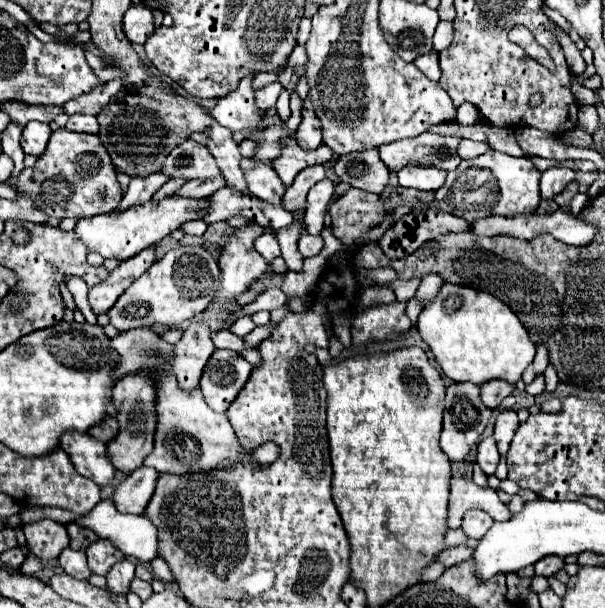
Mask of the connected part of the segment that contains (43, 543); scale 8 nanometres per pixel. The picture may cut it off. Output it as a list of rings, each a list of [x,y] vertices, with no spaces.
[[[38,520],[32,524],[24,524],[26,548],[38,556],[40,560],[58,558],[64,548],[68,548],[66,526],[54,520]]]

